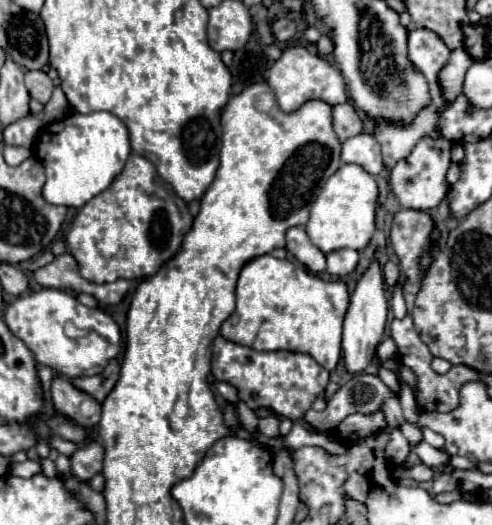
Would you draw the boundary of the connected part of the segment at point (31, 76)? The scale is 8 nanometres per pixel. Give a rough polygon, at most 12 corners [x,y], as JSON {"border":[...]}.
{"border":[[27,71],[25,85],[31,99],[47,103],[53,81],[45,71]]}

